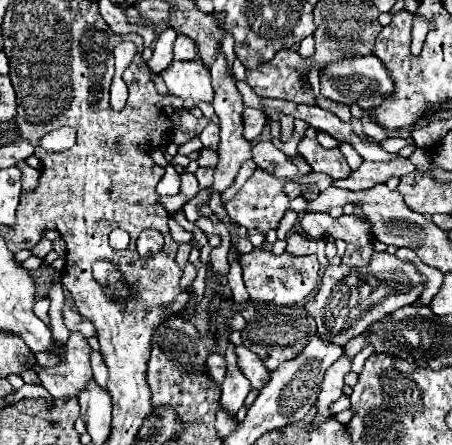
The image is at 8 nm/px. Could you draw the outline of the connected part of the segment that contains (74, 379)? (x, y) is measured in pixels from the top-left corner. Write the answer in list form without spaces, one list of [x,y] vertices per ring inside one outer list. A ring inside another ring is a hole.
[[[71,333],[65,341],[65,359],[53,367],[43,367],[39,363],[31,365],[37,371],[41,385],[51,393],[51,397],[77,397],[79,391],[93,377],[89,363],[91,347],[81,333]]]

